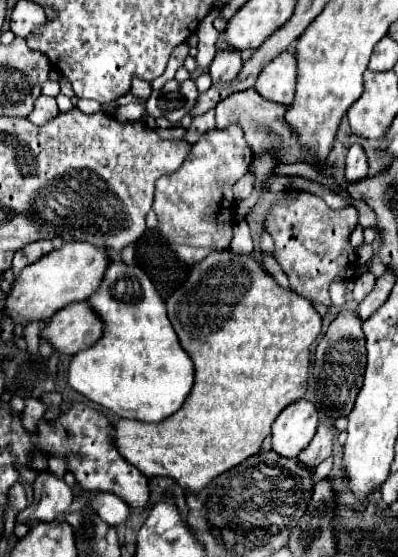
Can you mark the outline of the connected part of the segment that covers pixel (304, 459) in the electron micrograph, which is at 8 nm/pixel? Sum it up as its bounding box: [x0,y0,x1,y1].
[297,425,335,469]

